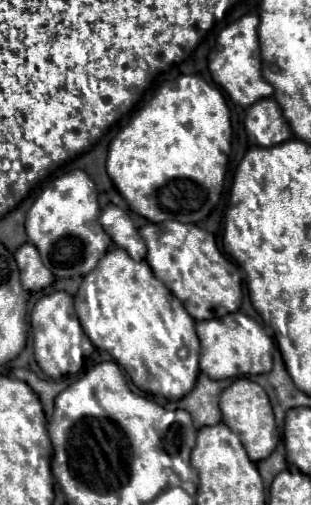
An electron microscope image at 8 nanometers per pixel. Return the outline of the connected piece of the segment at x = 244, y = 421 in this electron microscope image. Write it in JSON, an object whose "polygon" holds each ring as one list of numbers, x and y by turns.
{"polygon":[[246,377,236,378,220,395,220,411,222,411,222,421,240,437,242,445,246,447,254,463,266,459,276,449,278,437,276,437,276,421,274,421,272,405,266,391,258,383]]}

